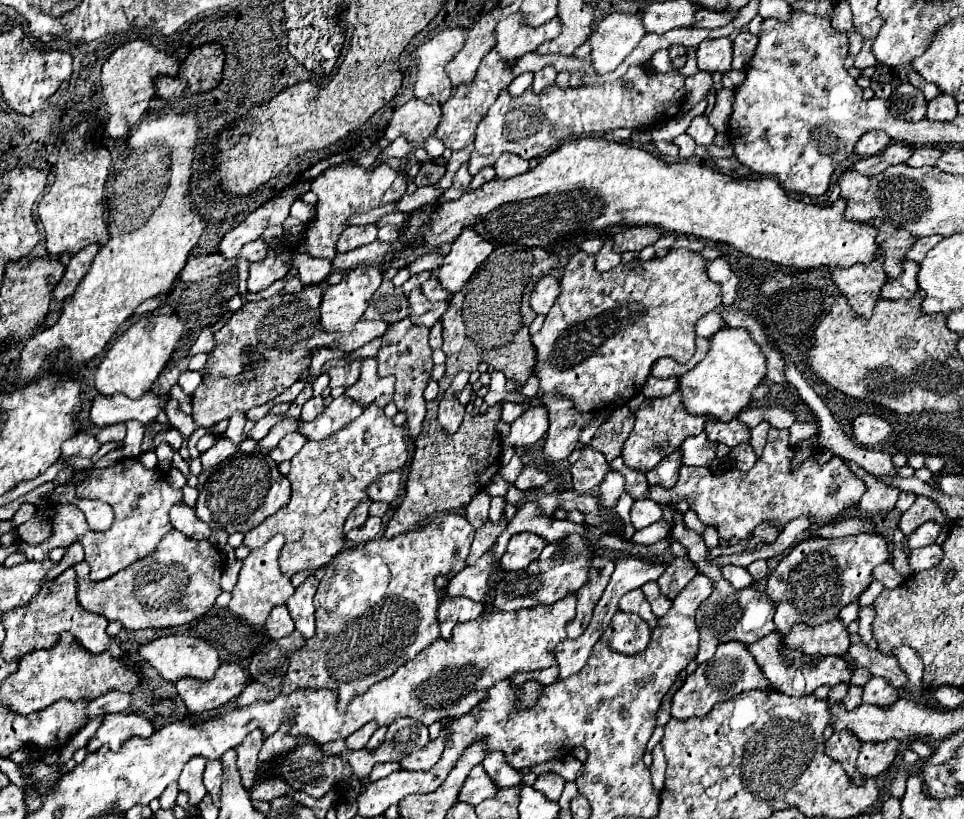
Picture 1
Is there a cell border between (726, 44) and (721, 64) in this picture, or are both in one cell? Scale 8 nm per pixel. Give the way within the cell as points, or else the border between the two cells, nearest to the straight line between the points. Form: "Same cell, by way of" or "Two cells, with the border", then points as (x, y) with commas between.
Same cell, by way of (725, 63)

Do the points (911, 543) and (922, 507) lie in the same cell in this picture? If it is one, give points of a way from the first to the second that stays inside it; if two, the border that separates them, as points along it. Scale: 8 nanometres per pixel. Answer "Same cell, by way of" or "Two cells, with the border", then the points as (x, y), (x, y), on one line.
Two cells, with the border (906, 536), (911, 535), (922, 523), (927, 523), (928, 521), (936, 521), (943, 528)

